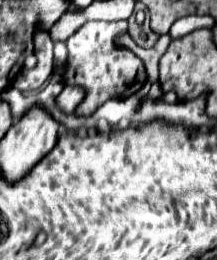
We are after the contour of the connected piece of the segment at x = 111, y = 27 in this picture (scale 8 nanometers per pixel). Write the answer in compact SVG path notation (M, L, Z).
M89 21L71 39L67 39L69 59L65 67L65 83L71 83L71 67L75 69L75 83L87 89L83 103L77 107L77 115L91 115L99 105L111 97L125 97L139 91L145 83L145 71L141 59L123 47L113 45L115 33L127 29L127 21Z

